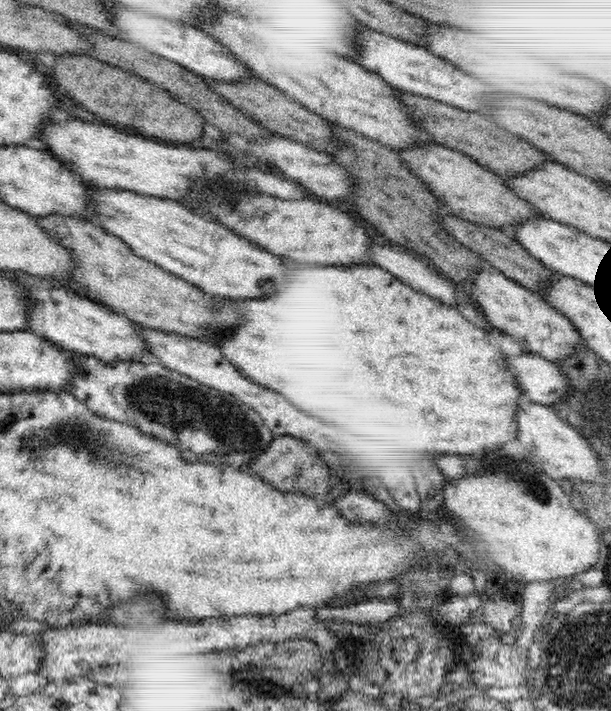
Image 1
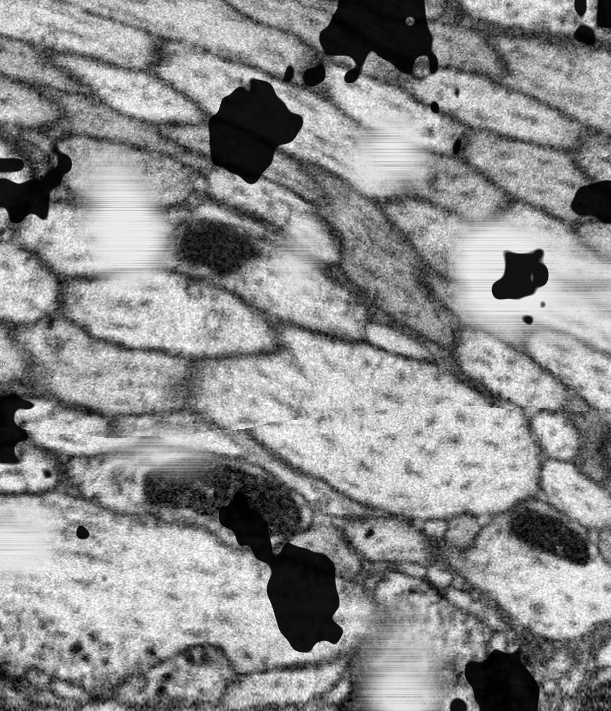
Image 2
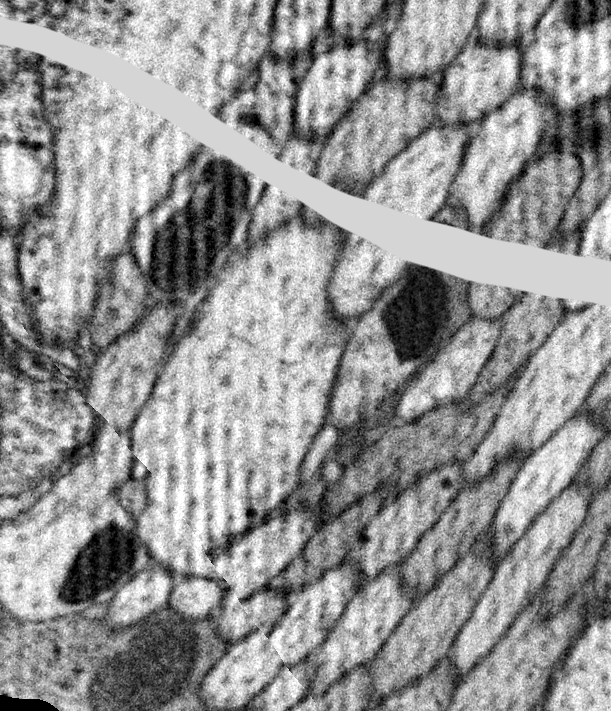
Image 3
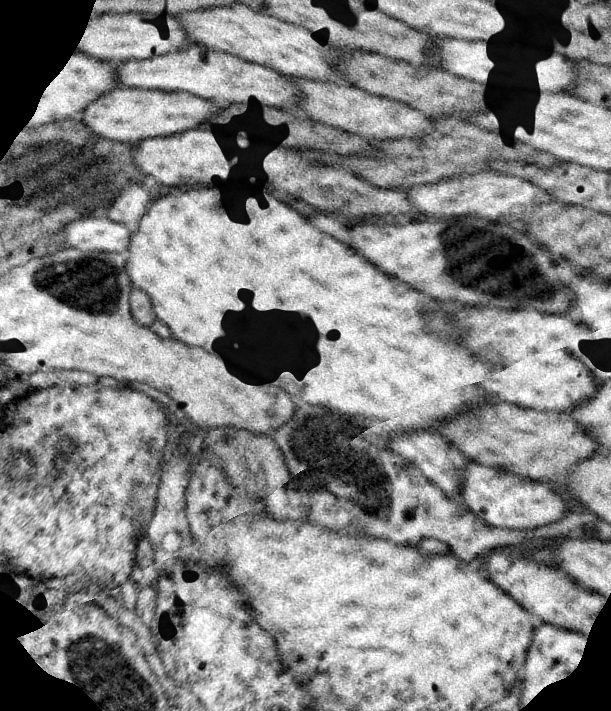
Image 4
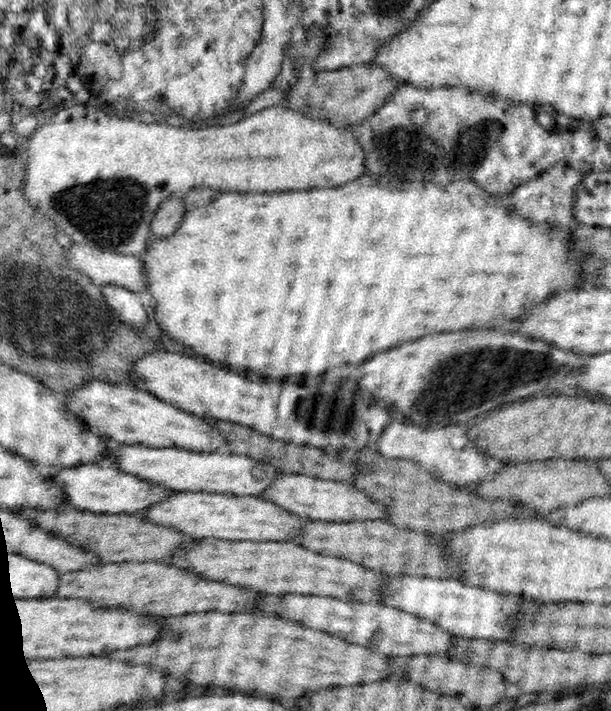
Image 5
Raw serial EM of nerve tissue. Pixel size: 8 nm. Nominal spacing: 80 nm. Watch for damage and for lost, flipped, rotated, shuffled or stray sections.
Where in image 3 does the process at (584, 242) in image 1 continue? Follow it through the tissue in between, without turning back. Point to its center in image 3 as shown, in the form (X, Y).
(315, 609)

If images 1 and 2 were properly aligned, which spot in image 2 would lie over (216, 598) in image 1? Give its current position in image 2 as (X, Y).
(262, 658)

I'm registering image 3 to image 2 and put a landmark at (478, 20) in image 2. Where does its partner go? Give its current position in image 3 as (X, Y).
(577, 627)

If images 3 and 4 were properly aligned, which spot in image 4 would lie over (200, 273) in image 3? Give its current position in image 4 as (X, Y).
(318, 412)

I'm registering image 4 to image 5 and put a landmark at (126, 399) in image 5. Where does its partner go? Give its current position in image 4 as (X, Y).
(146, 133)

